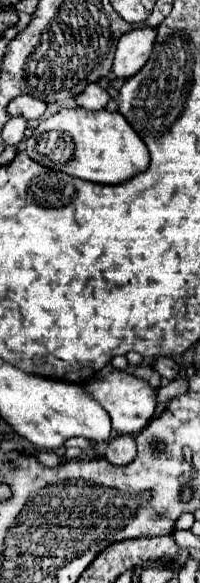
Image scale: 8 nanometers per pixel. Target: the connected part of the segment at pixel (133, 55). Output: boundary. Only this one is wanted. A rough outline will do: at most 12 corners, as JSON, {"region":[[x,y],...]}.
{"region":[[157,29],[119,39],[113,75],[129,79],[149,59]]}

